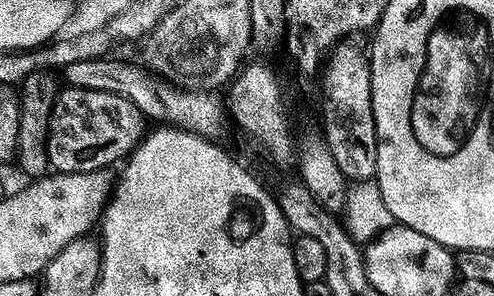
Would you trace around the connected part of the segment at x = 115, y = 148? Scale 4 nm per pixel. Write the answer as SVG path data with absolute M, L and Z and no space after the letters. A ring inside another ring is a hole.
M65 86L54 101L48 126L48 165L53 172L90 173L127 160L146 134L146 116L126 97L98 89Z

